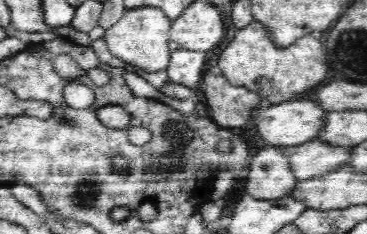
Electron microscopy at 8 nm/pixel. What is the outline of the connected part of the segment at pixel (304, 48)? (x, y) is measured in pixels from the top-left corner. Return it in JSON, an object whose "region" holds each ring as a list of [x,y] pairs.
{"region":[[[257,21],[236,30],[233,40],[220,54],[218,66],[230,83],[246,86],[272,105],[291,100],[297,94],[305,95],[307,90],[321,84],[329,72],[323,44],[311,34],[299,38],[289,46],[280,47],[271,41],[265,25]]]}

